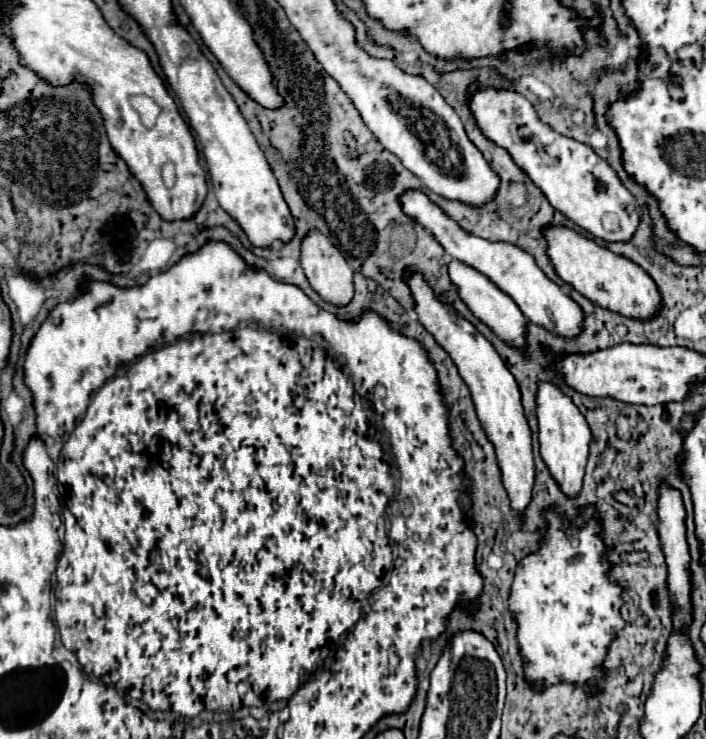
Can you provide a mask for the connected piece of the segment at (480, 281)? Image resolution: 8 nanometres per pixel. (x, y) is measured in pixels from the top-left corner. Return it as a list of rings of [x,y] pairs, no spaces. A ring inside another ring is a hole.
[[[452,260],[448,264],[448,276],[450,282],[456,286],[460,300],[470,308],[470,312],[480,318],[486,326],[490,326],[502,340],[506,340],[512,346],[524,346],[524,334],[526,334],[526,318],[524,314],[516,308],[516,302],[512,302],[512,298],[508,298],[508,294],[504,294],[494,282],[490,282],[488,278],[484,278],[484,274],[480,274],[478,270],[474,270],[472,266],[462,264],[460,260]]]

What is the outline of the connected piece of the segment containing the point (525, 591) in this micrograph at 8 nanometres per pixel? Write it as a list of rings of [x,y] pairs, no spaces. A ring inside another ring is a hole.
[[[584,508],[584,512],[576,520],[576,530],[572,534],[560,532],[558,516],[548,514],[548,536],[536,554],[526,556],[516,570],[516,578],[510,592],[510,612],[518,620],[518,644],[524,656],[524,672],[526,678],[538,688],[540,684],[556,684],[560,680],[566,682],[586,682],[592,676],[600,676],[598,666],[602,664],[608,644],[616,630],[624,626],[620,616],[620,586],[610,584],[606,578],[608,564],[602,560],[604,542],[596,538],[600,526],[598,520],[592,518],[592,508]]]

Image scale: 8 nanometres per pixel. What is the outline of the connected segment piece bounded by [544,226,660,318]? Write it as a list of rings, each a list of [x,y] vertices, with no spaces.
[[[546,226],[544,240],[546,254],[556,274],[594,304],[632,318],[650,318],[660,310],[660,292],[638,264],[612,254],[608,248],[598,246],[594,240],[584,238],[568,226]]]

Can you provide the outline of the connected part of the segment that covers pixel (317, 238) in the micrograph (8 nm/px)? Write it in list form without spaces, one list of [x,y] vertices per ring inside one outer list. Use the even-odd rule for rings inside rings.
[[[308,230],[308,234],[300,242],[300,266],[304,268],[304,274],[310,282],[310,286],[328,302],[336,306],[344,306],[352,300],[354,296],[354,286],[352,286],[352,274],[354,270],[348,266],[346,258],[320,234],[320,230]]]

